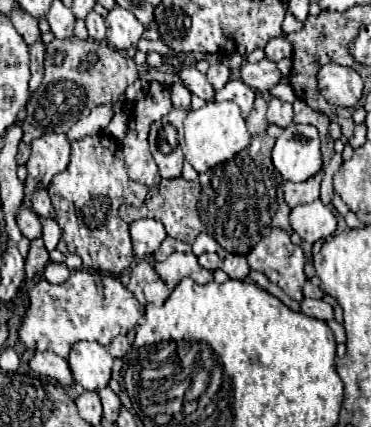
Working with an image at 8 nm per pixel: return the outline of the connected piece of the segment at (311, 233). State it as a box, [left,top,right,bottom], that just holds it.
[291,199,337,243]

